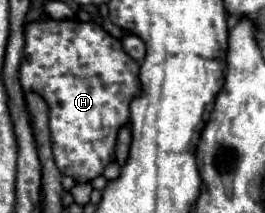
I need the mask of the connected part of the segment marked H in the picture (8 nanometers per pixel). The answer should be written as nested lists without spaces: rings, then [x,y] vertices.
[[[46,19],[46,21],[34,21],[34,23],[28,23],[26,25],[26,47],[24,47],[24,61],[22,61],[22,67],[20,67],[20,83],[24,87],[26,93],[38,93],[50,107],[50,131],[52,131],[52,149],[54,149],[54,161],[56,161],[56,167],[72,177],[76,183],[88,183],[92,181],[94,177],[102,175],[106,165],[114,161],[116,157],[116,139],[118,139],[118,131],[130,123],[130,103],[132,99],[136,99],[140,93],[142,93],[142,87],[140,87],[140,63],[134,61],[122,47],[122,43],[118,39],[114,39],[112,35],[108,35],[98,23],[94,21],[88,21],[88,23],[82,23],[82,21],[76,21],[76,19],[64,19],[64,21],[54,21],[54,19]]]

